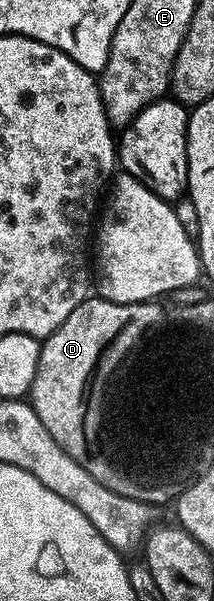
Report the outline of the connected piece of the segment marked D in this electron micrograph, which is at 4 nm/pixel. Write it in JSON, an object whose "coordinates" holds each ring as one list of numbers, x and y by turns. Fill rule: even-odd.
{"coordinates":[[91,296,72,308,68,320,42,342,28,401,36,416,40,416,40,424,48,428,52,440,56,440,72,460,82,458,82,402,78,402,82,378,86,378,90,362,94,362,98,350,102,350,102,342,115,338,122,331,122,322,130,322,130,314,134,313,135,310,125,302,109,302,107,298]]}

